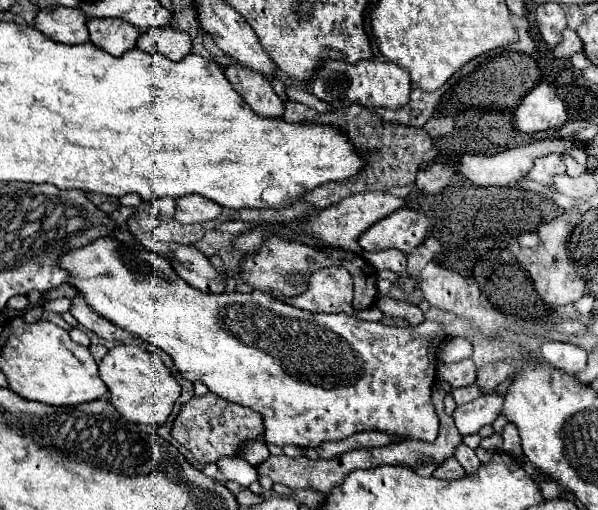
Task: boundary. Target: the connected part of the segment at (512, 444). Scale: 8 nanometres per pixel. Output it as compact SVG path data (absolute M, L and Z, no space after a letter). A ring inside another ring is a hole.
M506 424L502 430L502 438L504 438L504 452L522 460L522 446L520 446L520 436L514 424Z

